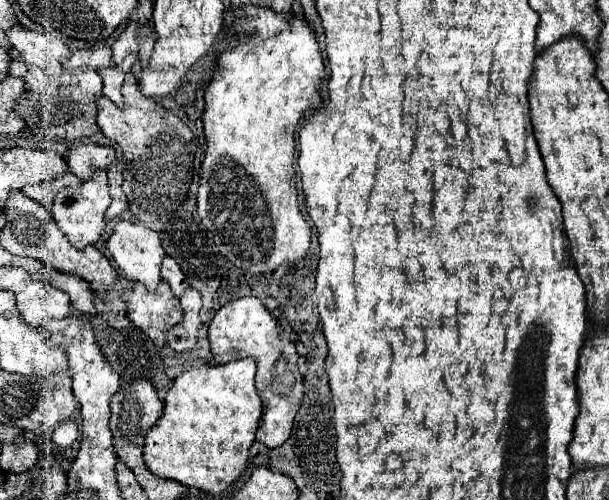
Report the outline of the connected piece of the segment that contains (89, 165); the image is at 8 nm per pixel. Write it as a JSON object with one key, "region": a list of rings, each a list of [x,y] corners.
{"region":[[[71,144],[67,154],[67,166],[73,174],[77,174],[81,180],[87,180],[91,172],[97,168],[107,168],[115,160],[115,150],[111,146],[101,144]]]}

